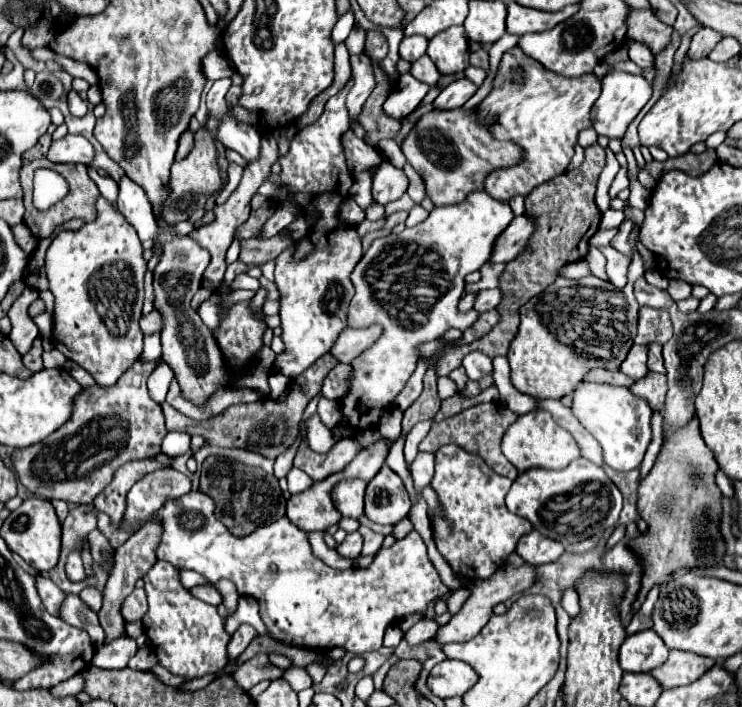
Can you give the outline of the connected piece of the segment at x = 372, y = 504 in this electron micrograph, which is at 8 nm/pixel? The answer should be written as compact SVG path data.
M386 465L368 483L364 503L364 515L380 525L396 525L410 511L410 499L402 479Z

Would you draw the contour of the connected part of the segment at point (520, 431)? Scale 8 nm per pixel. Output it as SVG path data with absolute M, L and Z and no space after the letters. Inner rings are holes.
M534 409L530 413L524 413L512 423L502 439L502 453L506 459L518 469L518 471L528 471L534 467L540 469L564 469L570 461L580 457L580 449L574 441L574 437L562 429L560 425L554 423L552 415L544 409Z

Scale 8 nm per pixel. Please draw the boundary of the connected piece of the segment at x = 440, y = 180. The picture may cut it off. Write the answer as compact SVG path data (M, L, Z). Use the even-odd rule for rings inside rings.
M462 107L452 111L432 109L422 115L402 141L402 153L424 179L426 191L436 207L464 201L468 193L484 189L484 179L488 173L524 161L520 145L496 139L488 125L478 119L476 109Z

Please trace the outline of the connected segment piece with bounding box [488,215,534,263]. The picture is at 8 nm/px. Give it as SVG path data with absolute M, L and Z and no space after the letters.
M526 215L514 217L512 223L500 233L500 239L496 241L496 247L492 251L492 261L488 263L508 263L520 255L528 243L528 237L532 235L534 223Z

